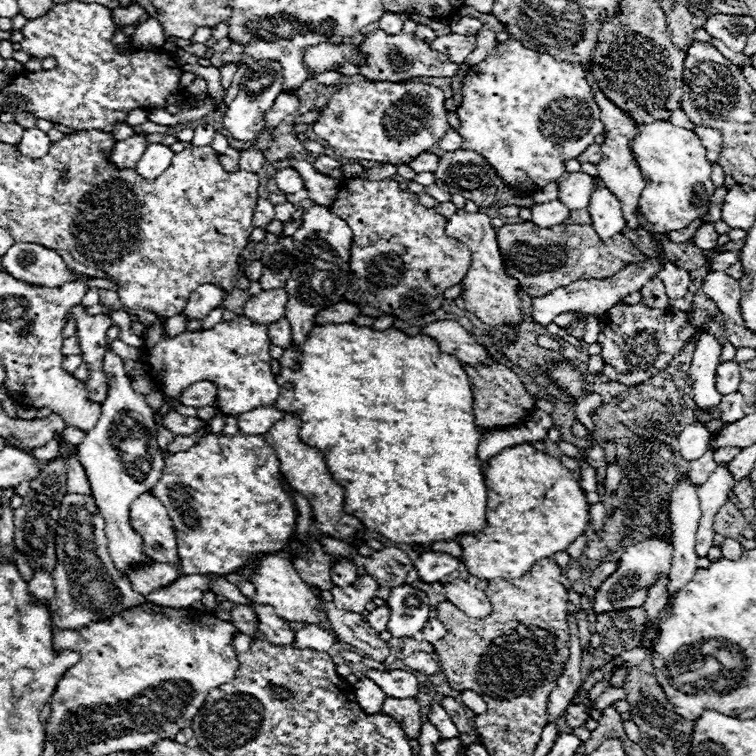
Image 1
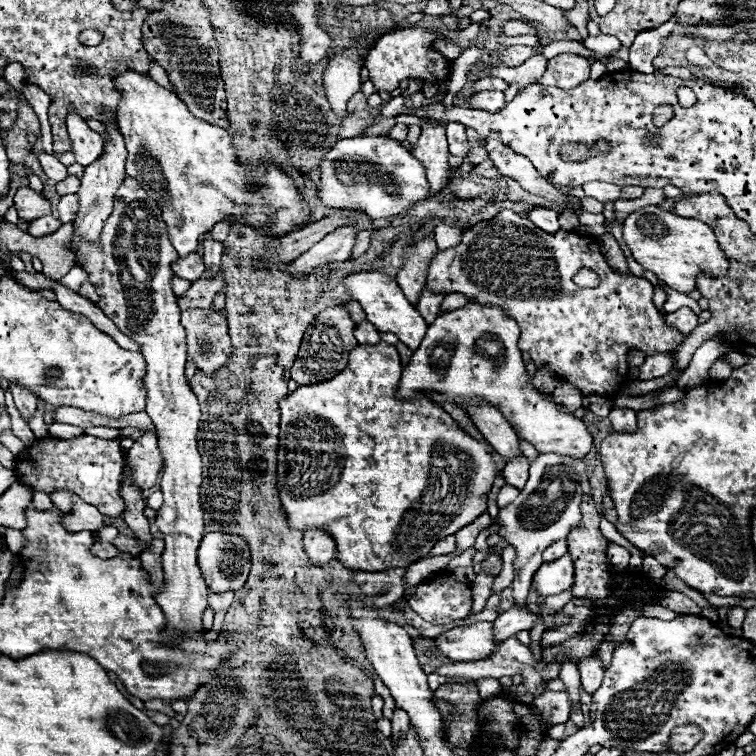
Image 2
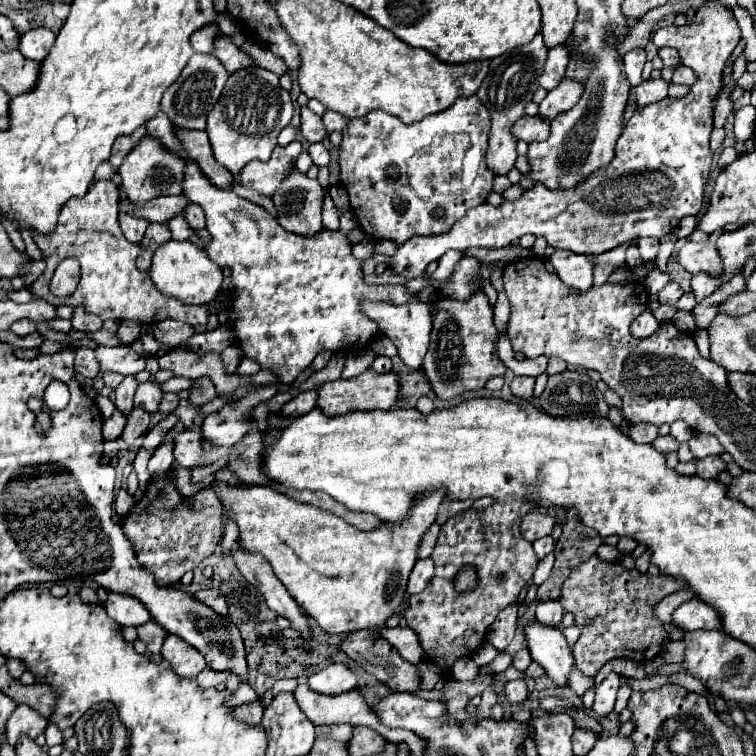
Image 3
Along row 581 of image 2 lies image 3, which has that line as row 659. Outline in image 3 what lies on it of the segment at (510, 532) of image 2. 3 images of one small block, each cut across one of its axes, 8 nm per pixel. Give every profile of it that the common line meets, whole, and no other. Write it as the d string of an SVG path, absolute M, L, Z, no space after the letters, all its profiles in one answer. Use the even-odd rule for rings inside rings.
M520 650L520 652L514 654L514 662L512 662L512 666L514 666L518 672L524 672L524 670L530 666L530 662L532 662L530 652L528 652L528 650Z

